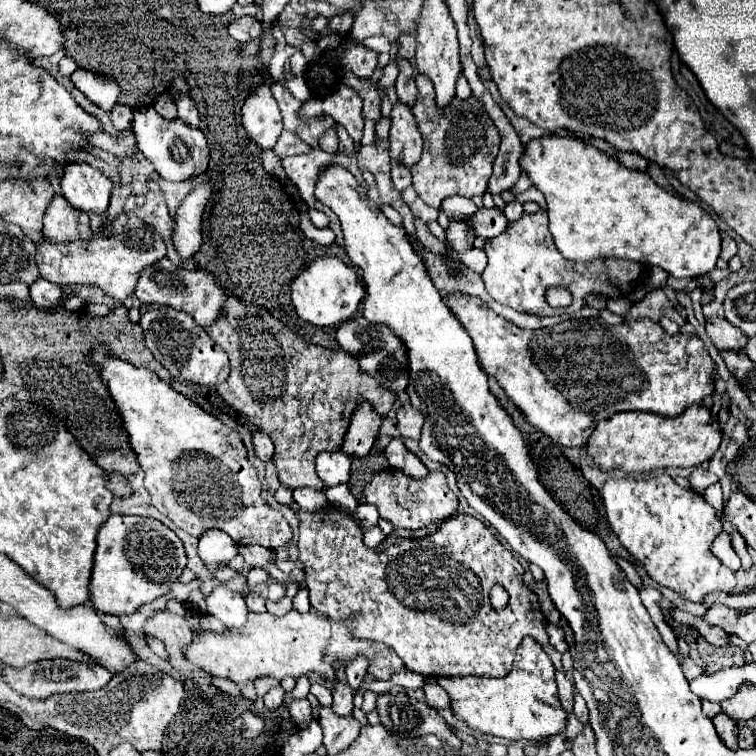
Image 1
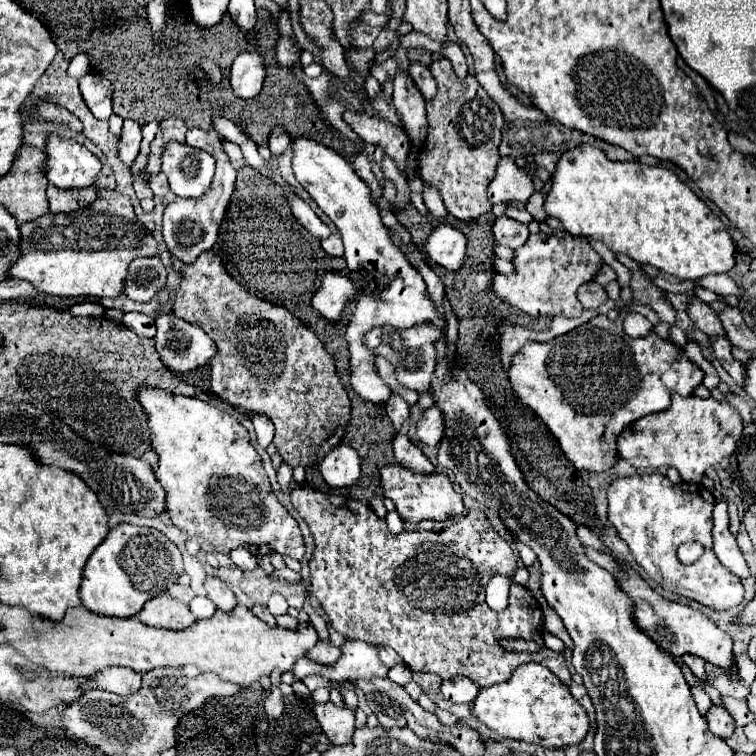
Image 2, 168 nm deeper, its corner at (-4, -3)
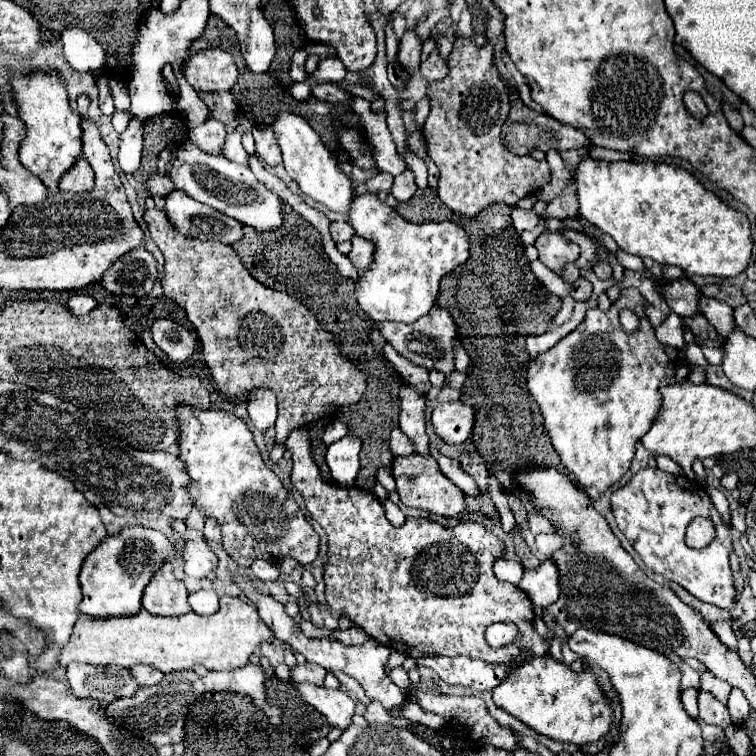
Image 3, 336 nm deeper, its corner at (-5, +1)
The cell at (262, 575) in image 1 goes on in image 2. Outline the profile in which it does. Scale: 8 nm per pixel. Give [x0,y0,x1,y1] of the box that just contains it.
[290,484,570,686]

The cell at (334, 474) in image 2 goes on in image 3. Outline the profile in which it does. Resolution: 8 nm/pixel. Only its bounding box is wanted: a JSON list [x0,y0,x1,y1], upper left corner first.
[325,436,361,486]

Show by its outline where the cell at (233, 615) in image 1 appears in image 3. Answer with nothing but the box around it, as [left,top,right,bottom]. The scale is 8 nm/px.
[183,528,219,578]

